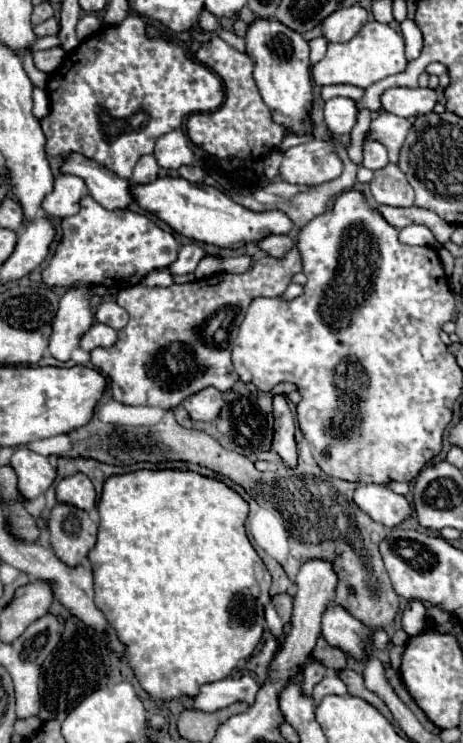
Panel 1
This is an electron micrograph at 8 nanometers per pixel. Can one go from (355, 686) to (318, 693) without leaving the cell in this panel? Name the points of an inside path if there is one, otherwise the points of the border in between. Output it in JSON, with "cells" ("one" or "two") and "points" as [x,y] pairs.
{"cells":"two","points":[[336,671],[337,675],[343,680],[343,683],[345,683],[345,685],[347,686],[348,694]]}

